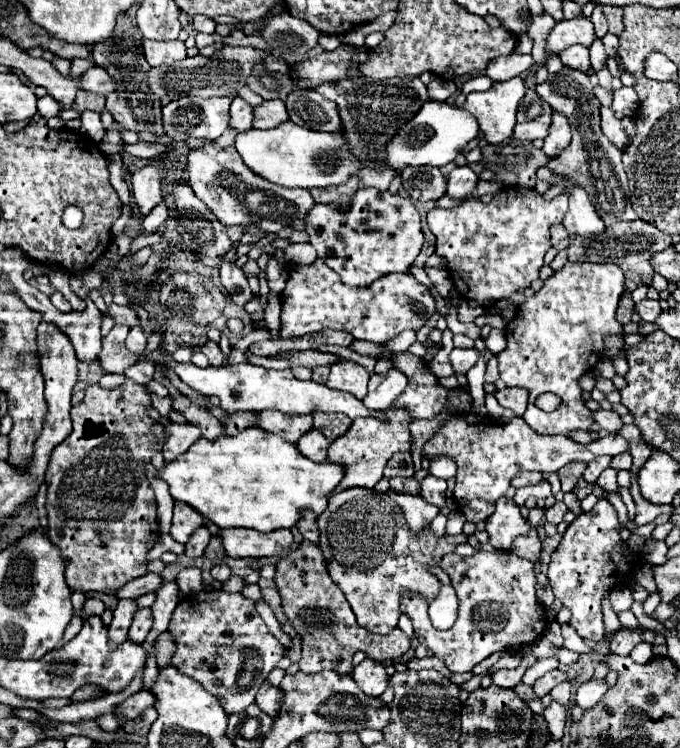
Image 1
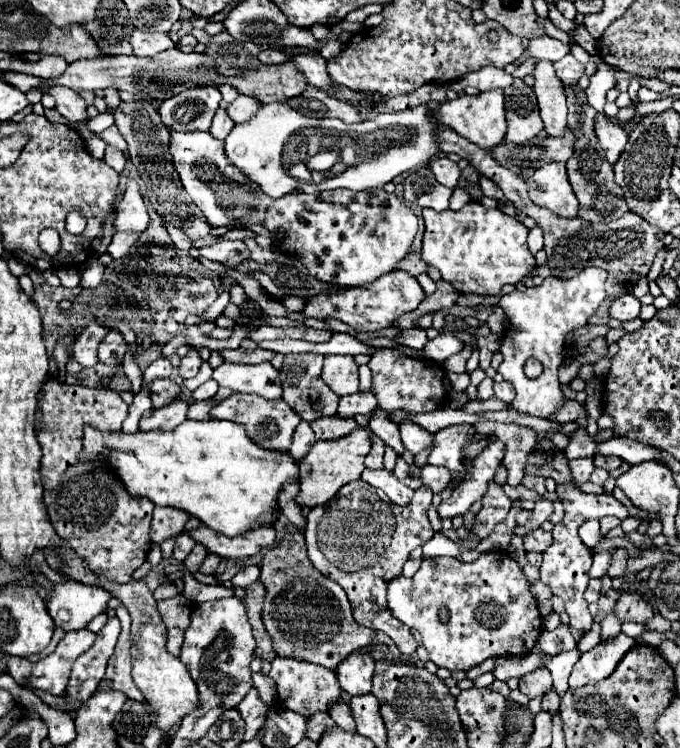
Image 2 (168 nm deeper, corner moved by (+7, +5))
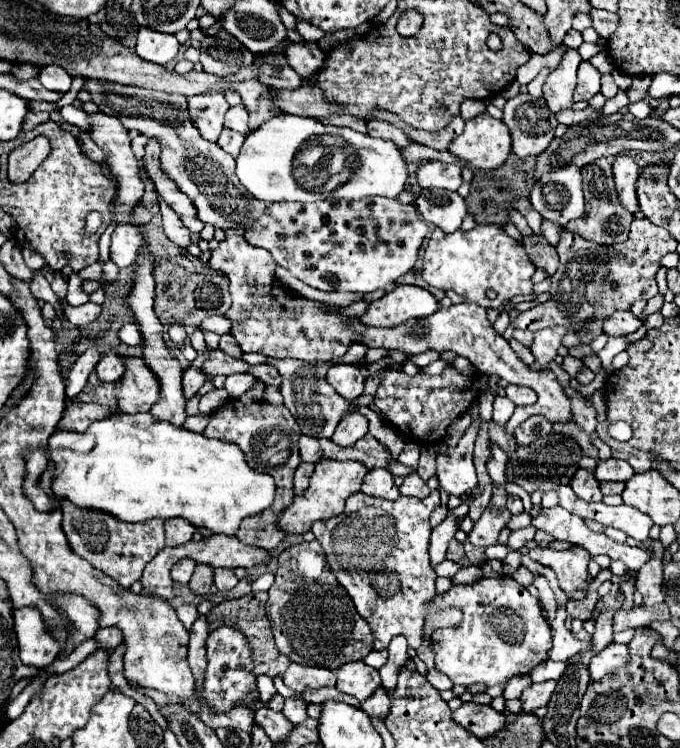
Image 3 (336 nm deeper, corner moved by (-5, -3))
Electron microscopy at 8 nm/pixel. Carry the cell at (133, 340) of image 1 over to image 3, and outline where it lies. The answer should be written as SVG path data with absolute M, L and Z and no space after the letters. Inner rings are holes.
M112 349L110 353L106 353L106 355L100 359L100 363L98 363L98 367L96 367L96 373L98 373L98 377L100 377L102 381L112 383L112 381L118 381L118 379L122 377L124 369L126 369L126 367L124 367L124 357L118 355L118 353Z

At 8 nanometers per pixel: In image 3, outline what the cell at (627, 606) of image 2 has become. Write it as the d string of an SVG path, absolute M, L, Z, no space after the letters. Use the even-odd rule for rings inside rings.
M652 541L650 547L656 557L652 557L652 561L648 565L644 565L644 569L638 571L636 575L636 589L642 593L642 605L654 605L654 603L664 603L664 595L662 595L662 569L664 569L664 561L660 557L660 553L664 553L664 547L660 541Z

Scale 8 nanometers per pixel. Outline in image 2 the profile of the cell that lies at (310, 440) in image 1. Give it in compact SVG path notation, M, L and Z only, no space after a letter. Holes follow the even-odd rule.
M302 421L302 423L296 427L296 431L294 431L290 455L300 461L300 459L304 459L304 457L308 455L308 451L312 449L314 443L316 443L316 437L314 437L314 433L312 433L312 429L310 429L310 423Z

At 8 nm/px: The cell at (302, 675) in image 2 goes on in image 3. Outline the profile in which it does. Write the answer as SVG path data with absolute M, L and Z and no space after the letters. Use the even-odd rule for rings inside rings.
M292 663L282 677L286 687L298 693L304 693L308 689L316 691L316 689L336 687L336 675L324 667L304 667L304 665Z

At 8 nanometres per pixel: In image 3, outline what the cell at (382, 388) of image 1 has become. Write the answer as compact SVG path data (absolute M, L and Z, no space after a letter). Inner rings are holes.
M352 411L336 427L332 441L336 441L342 447L348 447L348 445L354 445L354 441L362 439L366 433L368 433L368 419L360 411Z

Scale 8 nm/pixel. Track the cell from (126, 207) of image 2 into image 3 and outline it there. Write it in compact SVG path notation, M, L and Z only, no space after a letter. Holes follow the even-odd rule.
M118 223L112 233L112 245L110 245L110 259L122 269L136 261L140 249L142 249L144 237L136 225L124 225Z

